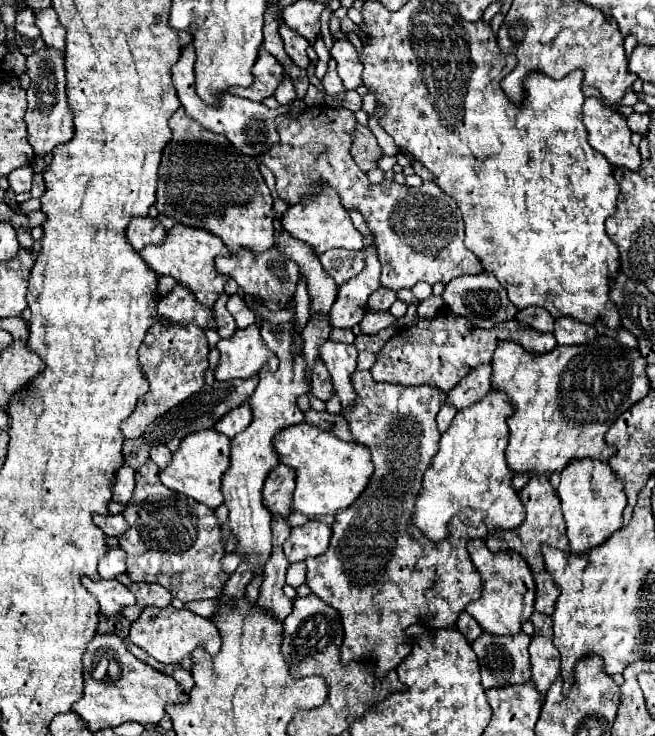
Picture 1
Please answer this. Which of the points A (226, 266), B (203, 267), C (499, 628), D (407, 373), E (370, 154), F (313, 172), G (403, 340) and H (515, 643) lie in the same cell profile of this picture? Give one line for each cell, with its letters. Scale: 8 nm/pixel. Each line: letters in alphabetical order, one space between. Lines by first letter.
A
B
C
D G
E
F
H

